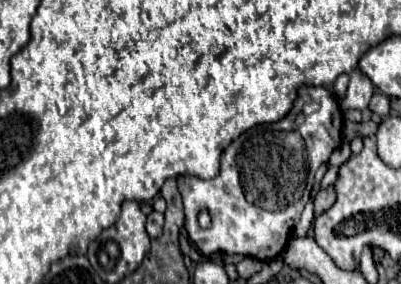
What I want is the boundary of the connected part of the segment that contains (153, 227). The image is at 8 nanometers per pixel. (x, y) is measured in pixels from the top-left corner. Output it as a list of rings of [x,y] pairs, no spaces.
[[[151,212],[147,216],[147,234],[151,238],[157,238],[157,236],[161,236],[161,230],[163,230],[163,214]]]

